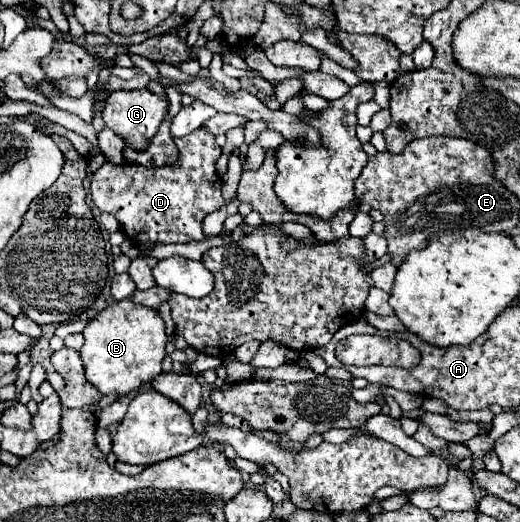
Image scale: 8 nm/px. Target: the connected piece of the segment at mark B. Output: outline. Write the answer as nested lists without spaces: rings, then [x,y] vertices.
[[[131,297],[111,303],[91,319],[83,329],[83,337],[85,345],[81,349],[81,359],[85,363],[87,381],[103,395],[125,395],[161,375],[161,361],[167,355],[165,345],[169,339],[165,335],[165,323],[155,309],[141,307],[133,303]]]

